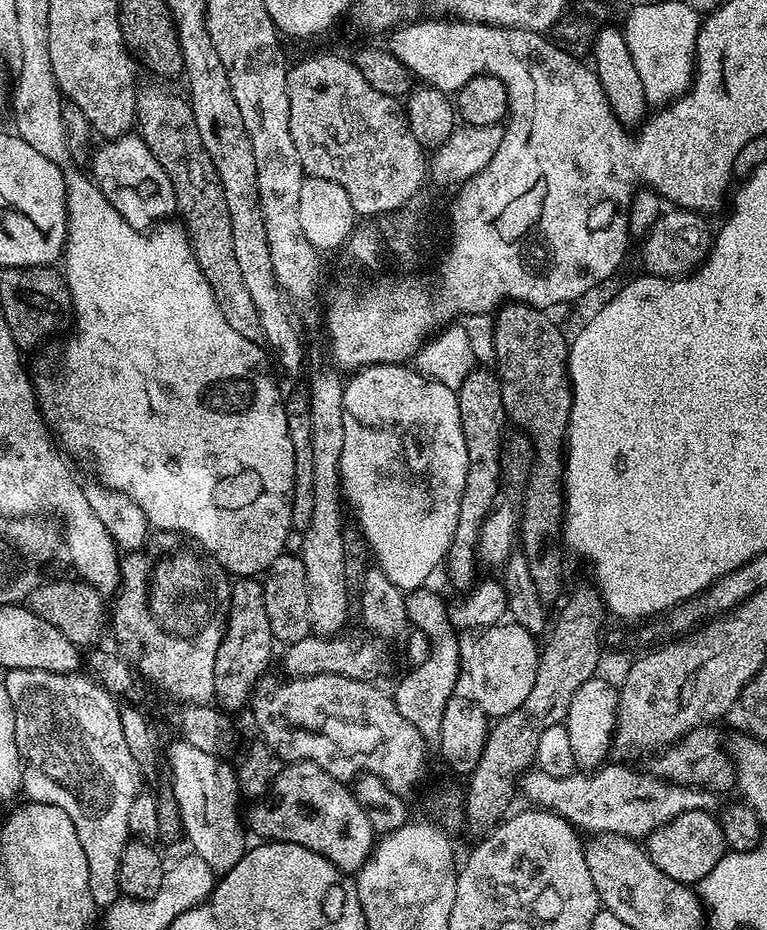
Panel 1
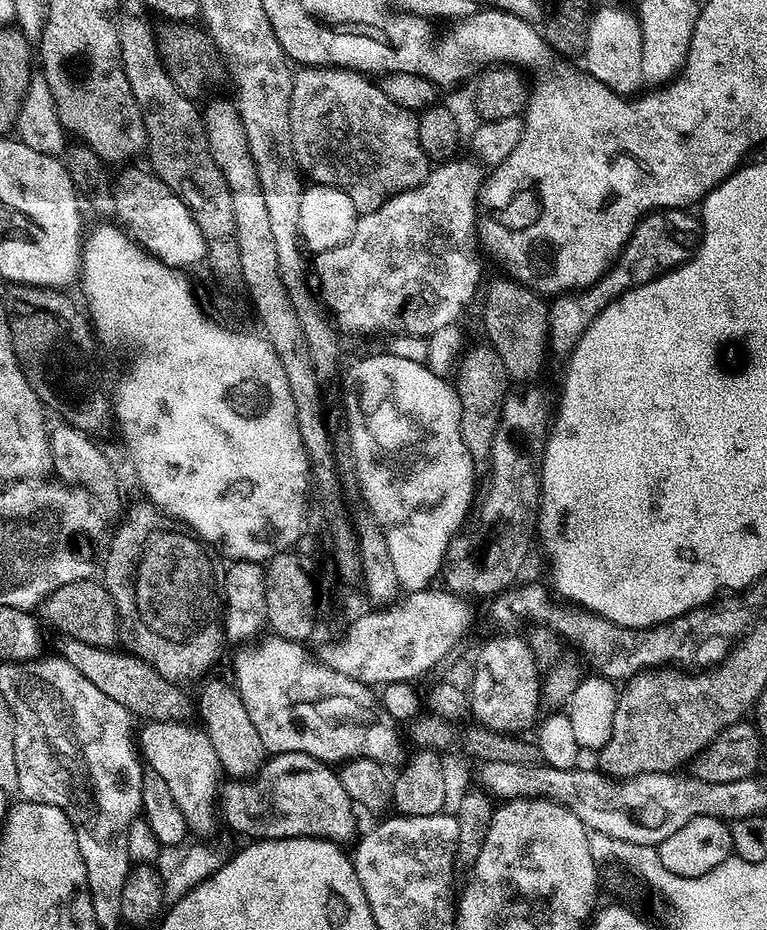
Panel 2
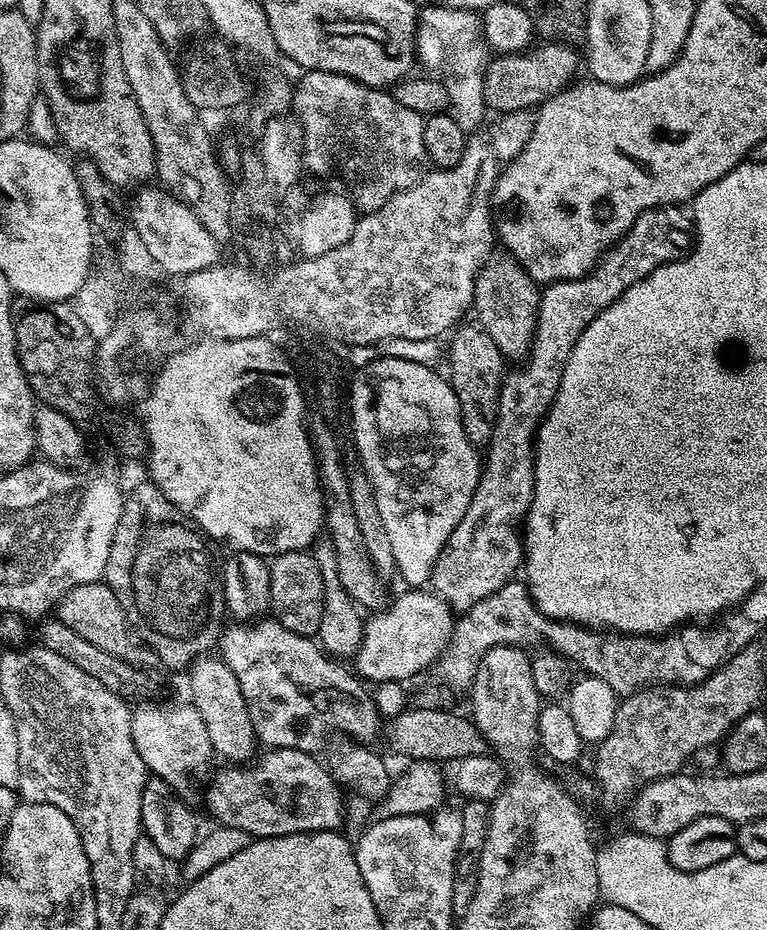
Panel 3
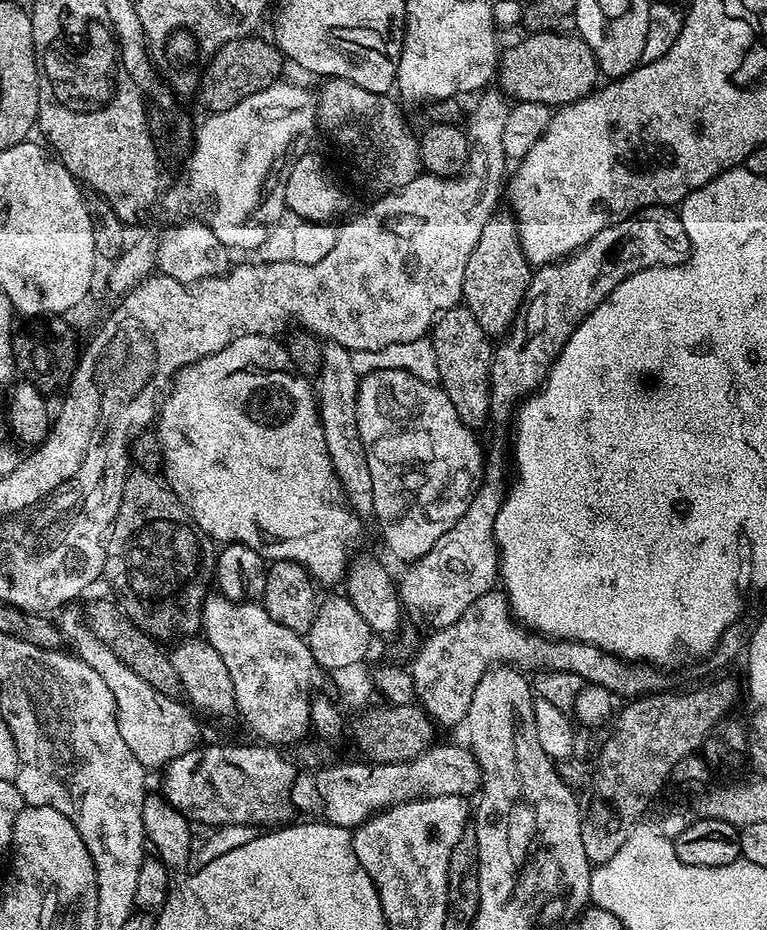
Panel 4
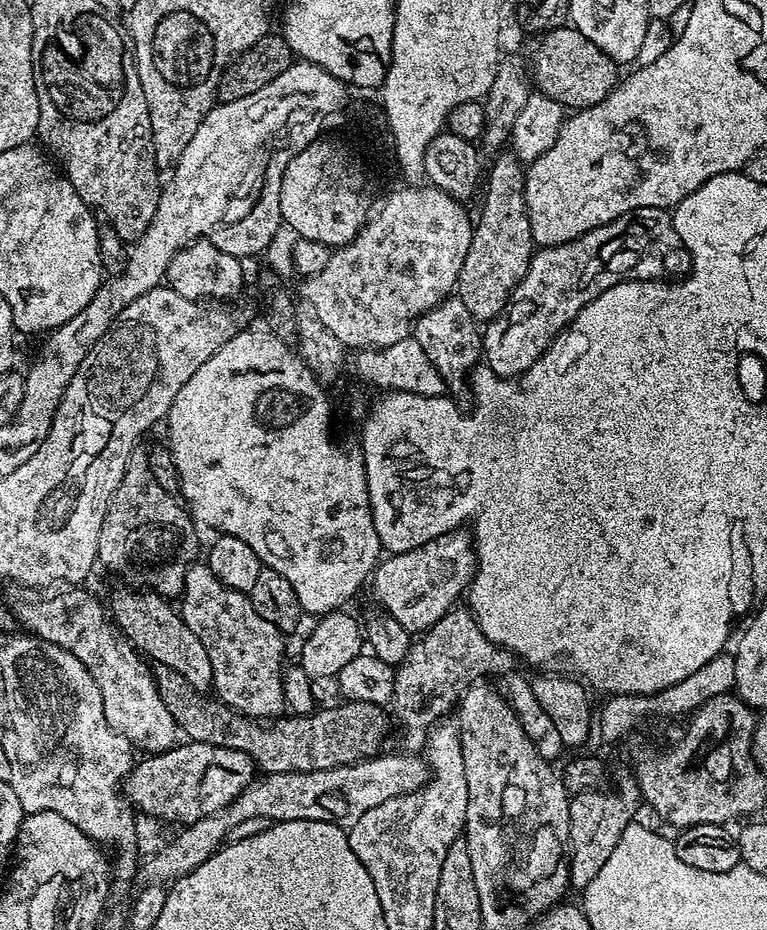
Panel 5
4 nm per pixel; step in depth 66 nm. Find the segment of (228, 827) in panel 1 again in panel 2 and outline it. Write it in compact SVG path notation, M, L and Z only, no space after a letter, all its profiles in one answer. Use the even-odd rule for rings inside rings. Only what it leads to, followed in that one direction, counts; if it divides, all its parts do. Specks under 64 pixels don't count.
M162 721L160 723L145 723L144 729L139 729L138 744L142 749L143 759L147 765L152 766L162 774L163 781L170 786L173 794L174 802L177 803L178 810L182 812L187 827L197 832L197 837L208 838L212 831L216 828L216 820L218 824L218 797L222 792L222 769L218 762L218 754L214 754L214 746L210 742L207 731L201 730L199 727L191 728L192 724L188 722L172 723L170 721Z

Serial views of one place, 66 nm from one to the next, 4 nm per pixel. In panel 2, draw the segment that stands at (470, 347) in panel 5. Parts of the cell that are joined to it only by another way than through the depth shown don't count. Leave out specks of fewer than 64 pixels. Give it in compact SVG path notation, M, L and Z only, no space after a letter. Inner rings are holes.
M490 346L472 348L459 357L455 369L454 387L460 403L460 429L462 442L466 442L466 450L472 463L477 466L487 465L492 459L494 434L498 431L498 422L502 418L502 406L509 395L510 377L506 366L502 366L502 358Z

